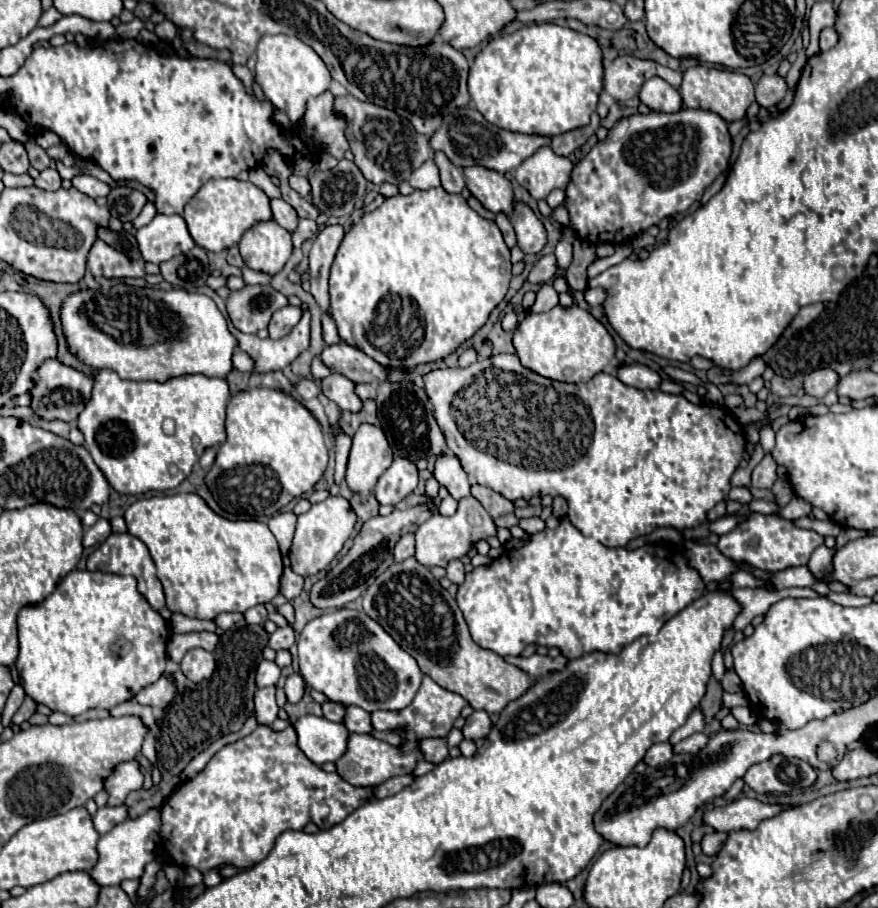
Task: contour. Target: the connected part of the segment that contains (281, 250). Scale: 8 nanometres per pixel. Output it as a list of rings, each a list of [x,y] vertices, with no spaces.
[[[270,219],[248,229],[242,235],[238,247],[244,263],[250,269],[276,275],[292,253],[292,235],[274,219]]]

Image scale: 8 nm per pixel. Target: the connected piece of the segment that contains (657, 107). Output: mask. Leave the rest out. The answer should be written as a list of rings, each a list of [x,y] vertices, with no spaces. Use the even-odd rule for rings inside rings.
[[[652,77],[644,83],[642,91],[642,103],[646,107],[650,107],[652,111],[660,111],[660,113],[676,113],[682,109],[682,97],[680,93],[666,83],[660,77]]]

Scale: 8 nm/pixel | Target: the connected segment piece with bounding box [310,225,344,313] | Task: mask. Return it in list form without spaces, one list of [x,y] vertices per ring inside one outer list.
[[[324,225],[310,249],[310,293],[316,299],[322,313],[330,311],[328,273],[336,257],[338,245],[342,243],[342,237],[344,237],[342,225]]]

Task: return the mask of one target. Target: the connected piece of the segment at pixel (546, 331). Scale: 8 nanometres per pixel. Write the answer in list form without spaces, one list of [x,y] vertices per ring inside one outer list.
[[[556,305],[546,313],[526,315],[526,319],[514,331],[514,347],[524,367],[532,369],[542,377],[564,383],[590,381],[596,373],[604,371],[614,361],[616,351],[614,339],[608,329],[578,305]]]

